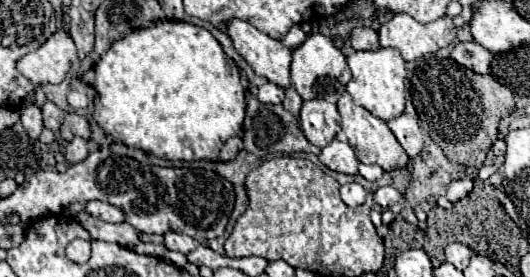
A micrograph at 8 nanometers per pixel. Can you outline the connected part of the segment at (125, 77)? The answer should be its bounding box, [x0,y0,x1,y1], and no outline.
[92,20,246,160]

